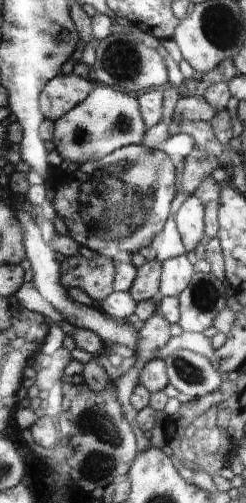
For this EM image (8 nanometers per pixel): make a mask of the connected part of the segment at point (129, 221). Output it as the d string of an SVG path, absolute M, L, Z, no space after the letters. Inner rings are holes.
M146 145L124 147L100 161L82 165L74 175L70 175L66 185L58 189L58 199L66 203L56 209L62 217L66 217L72 235L80 243L96 245L102 239L106 243L112 241L118 247L106 249L110 255L118 255L122 251L128 251L131 255L140 253L154 243L170 217L172 201L178 195L176 167L177 164L168 153L148 149ZM78 215L82 215L84 225L80 229L84 229L86 235L80 235Z

